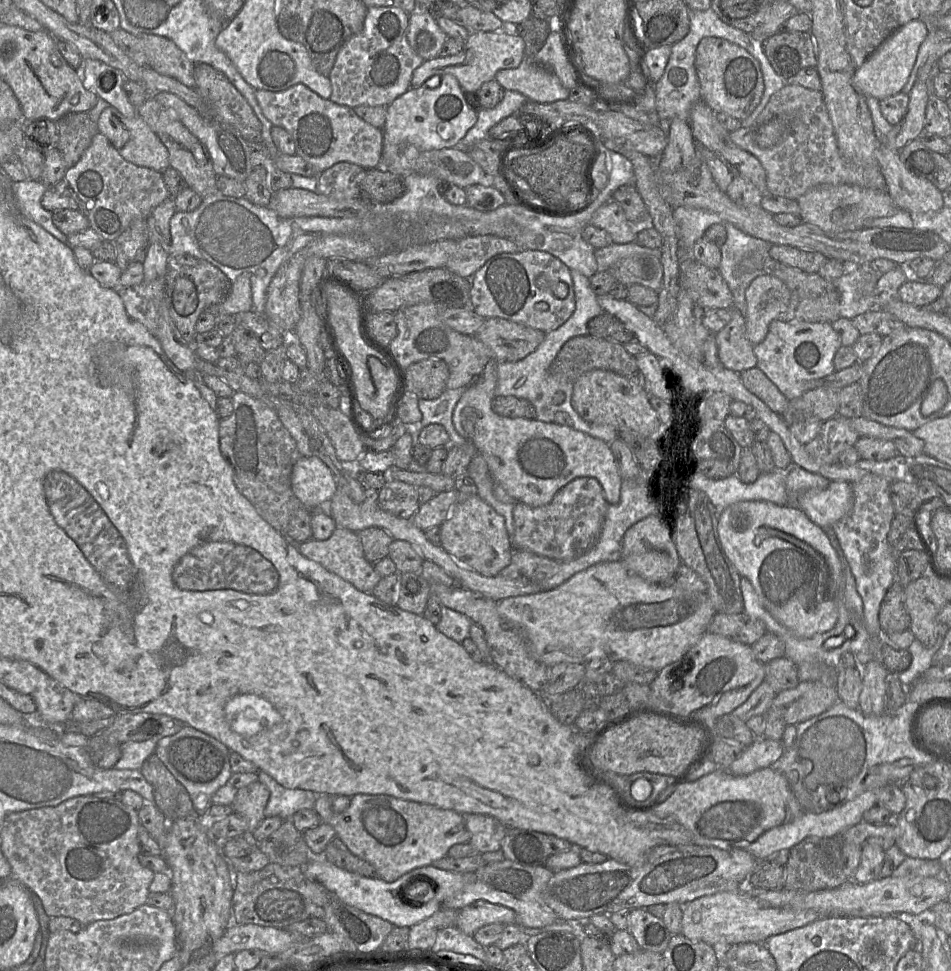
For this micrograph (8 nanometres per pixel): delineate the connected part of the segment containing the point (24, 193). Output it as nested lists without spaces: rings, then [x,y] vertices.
[[[27,180],[13,183],[16,202],[23,214],[44,228],[61,243],[67,244],[67,236],[53,223],[53,213],[43,208],[41,201],[48,187],[42,181]]]

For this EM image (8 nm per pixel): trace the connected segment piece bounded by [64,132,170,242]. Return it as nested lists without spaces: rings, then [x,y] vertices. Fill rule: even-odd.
[[[100,132],[64,179],[79,198],[79,211],[87,217],[90,229],[109,242],[115,242],[133,220],[147,219],[170,196],[162,173],[126,161]]]

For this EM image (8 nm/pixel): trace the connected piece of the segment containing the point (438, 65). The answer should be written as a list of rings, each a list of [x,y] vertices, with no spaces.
[[[504,31],[470,32],[463,50],[456,55],[436,57],[425,60],[412,74],[411,88],[422,86],[436,75],[453,75],[462,91],[477,93],[483,83],[494,80],[499,70],[517,68],[525,56],[525,45],[520,35],[511,35]]]

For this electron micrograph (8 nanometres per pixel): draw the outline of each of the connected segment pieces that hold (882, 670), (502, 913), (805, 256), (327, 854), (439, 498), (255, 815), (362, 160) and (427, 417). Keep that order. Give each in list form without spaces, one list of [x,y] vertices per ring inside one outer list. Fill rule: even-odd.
[[[877,660],[863,666],[863,687],[859,697],[859,709],[865,715],[881,715],[886,712],[886,677],[888,670]]]
[[[478,900],[458,912],[456,927],[467,935],[473,936],[479,928],[493,923],[503,925],[515,923],[515,912],[502,905]]]
[[[771,244],[768,255],[785,265],[808,273],[818,273],[828,259],[824,254],[817,251],[780,244]]]
[[[338,837],[330,840],[323,852],[323,856],[330,863],[349,872],[369,878],[376,877],[374,867],[355,856]]]
[[[455,488],[437,493],[429,501],[419,506],[412,518],[414,525],[423,531],[433,526],[441,526],[449,517],[458,494]]]
[[[259,780],[237,790],[232,803],[233,812],[247,820],[247,833],[252,833],[265,818],[264,810],[270,791]]]
[[[304,84],[273,92],[255,90],[263,115],[272,123],[287,130],[296,144],[296,154],[311,164],[317,174],[339,162],[348,162],[364,169],[381,165],[383,131],[362,120],[353,108],[324,99]]]
[[[466,388],[446,389],[438,398],[432,400],[418,399],[422,420],[410,429],[413,447],[419,443],[418,436],[422,428],[429,424],[440,424],[447,431],[449,441],[444,446],[447,451],[454,446],[461,446],[467,442],[456,432],[452,420],[454,408]]]

